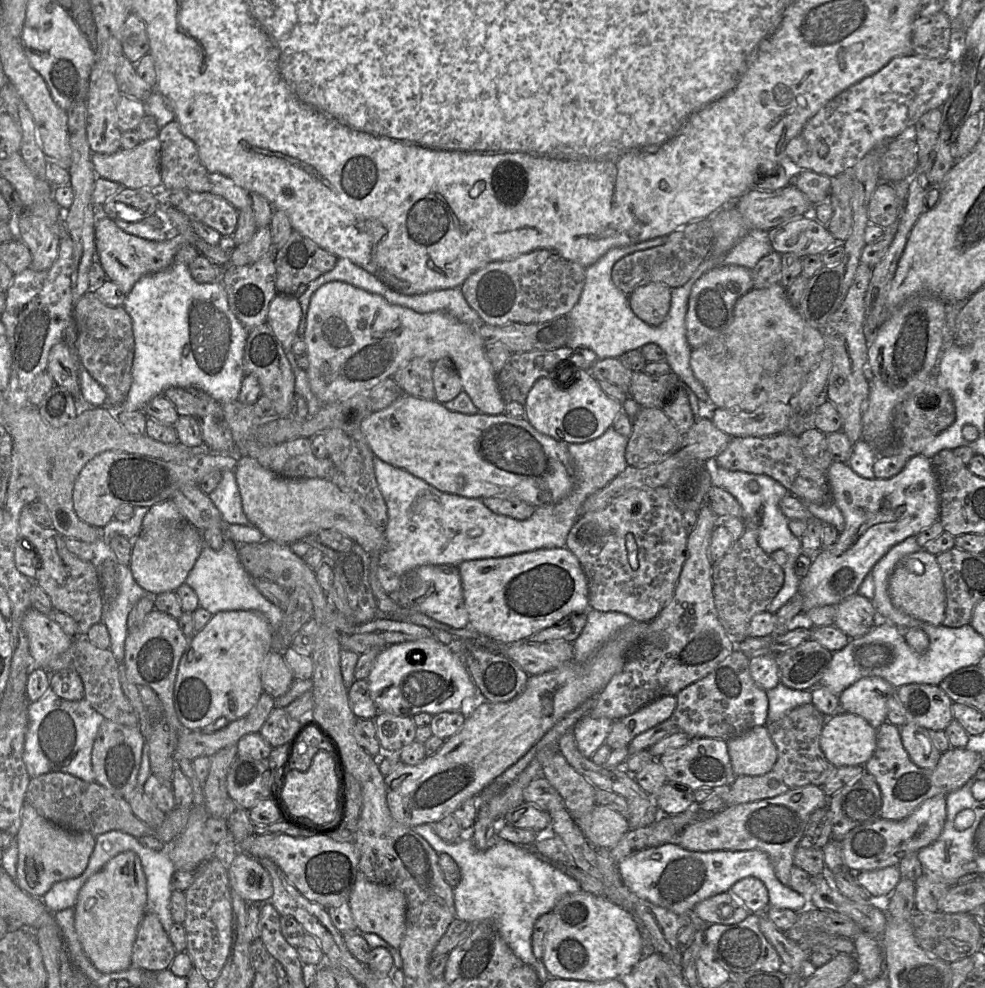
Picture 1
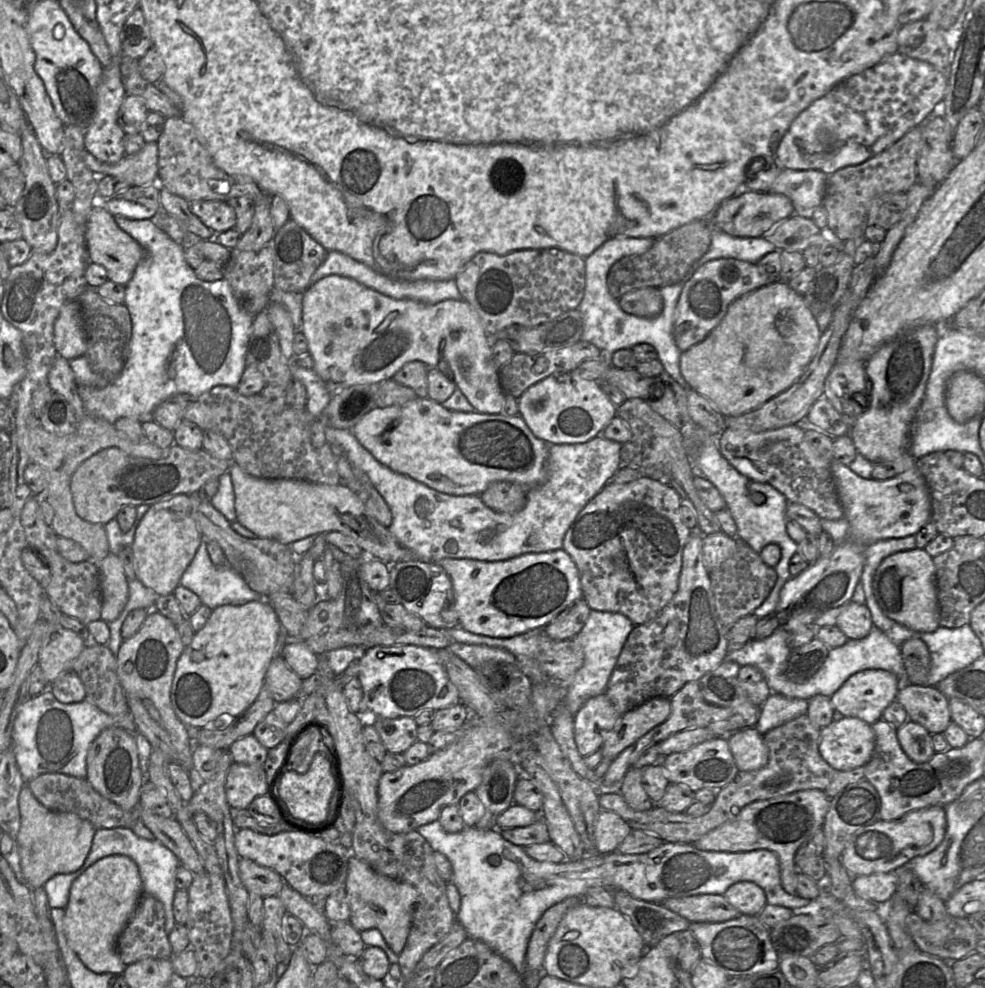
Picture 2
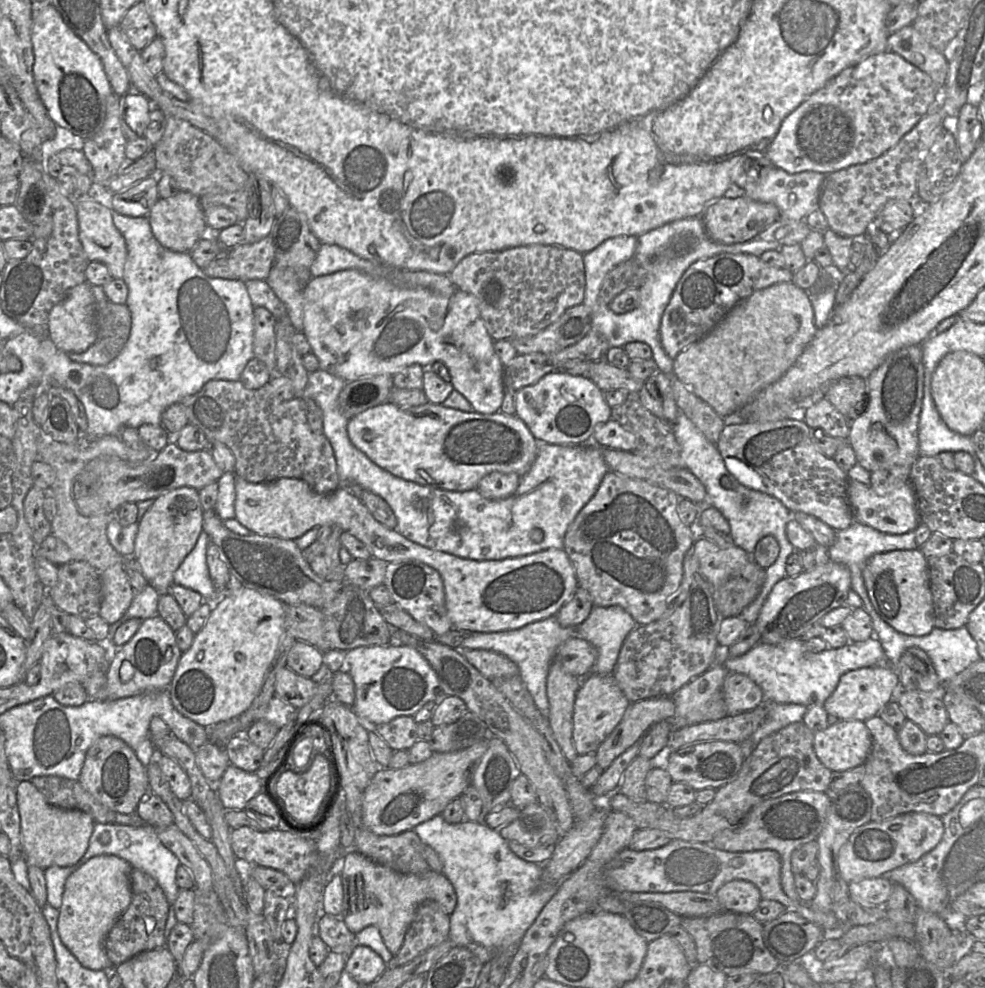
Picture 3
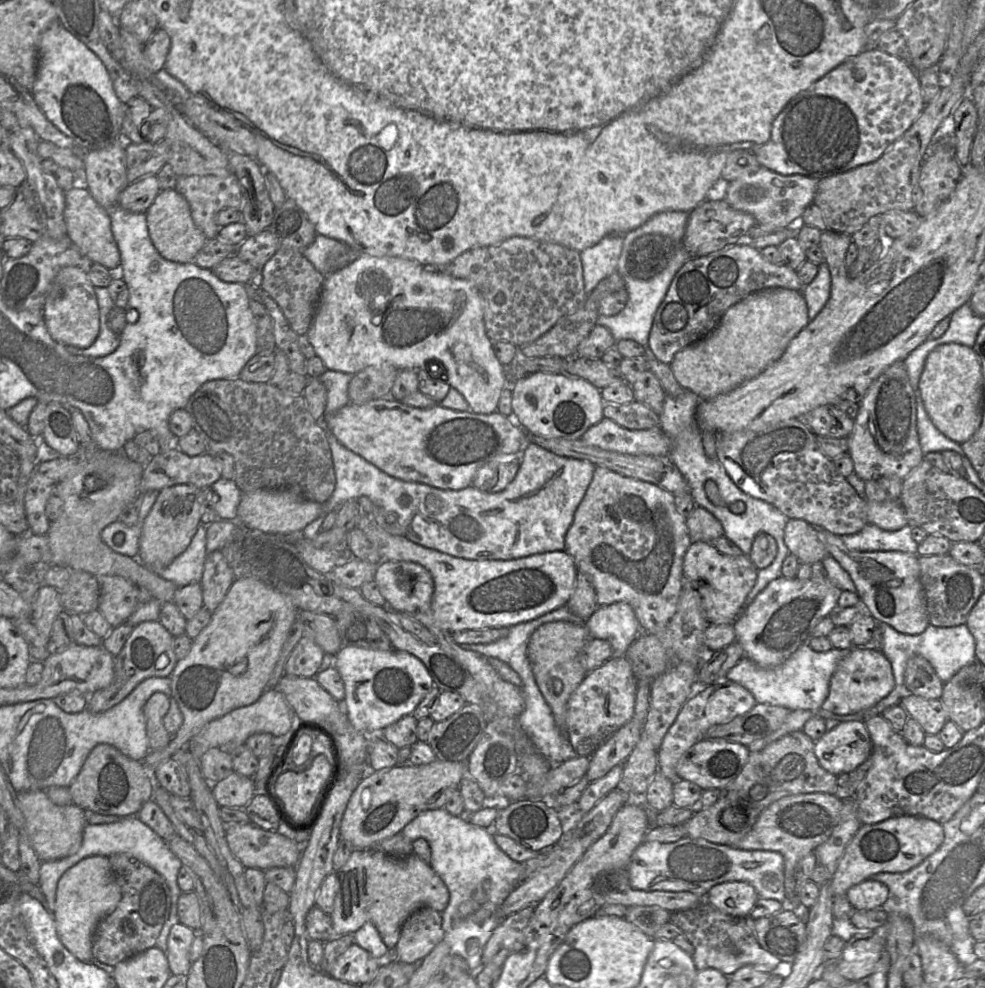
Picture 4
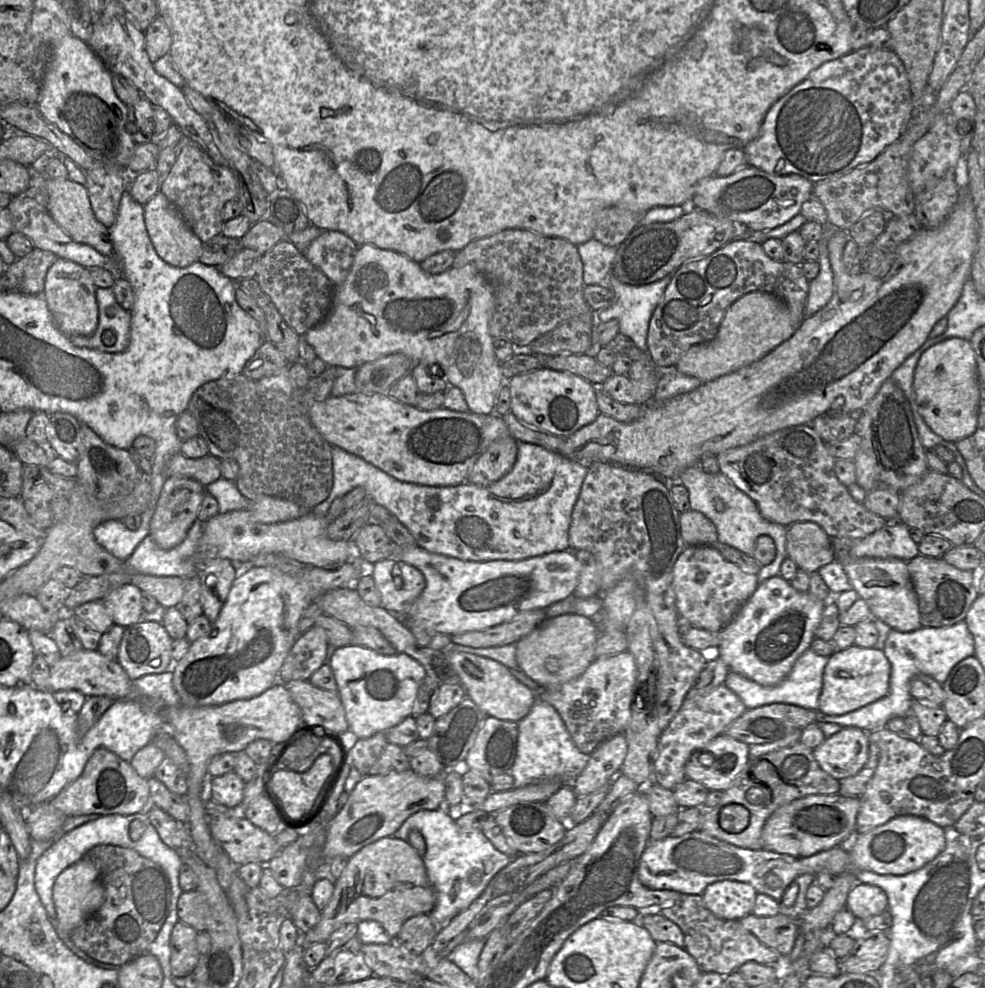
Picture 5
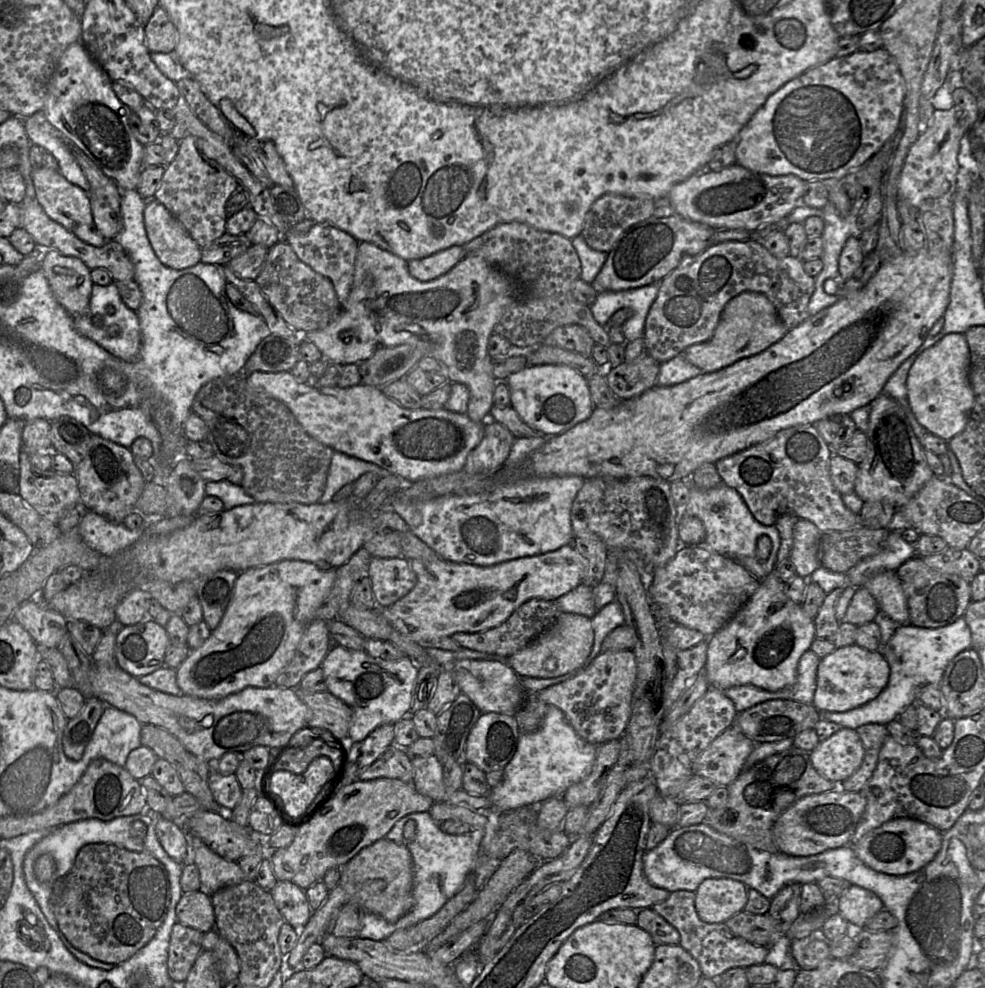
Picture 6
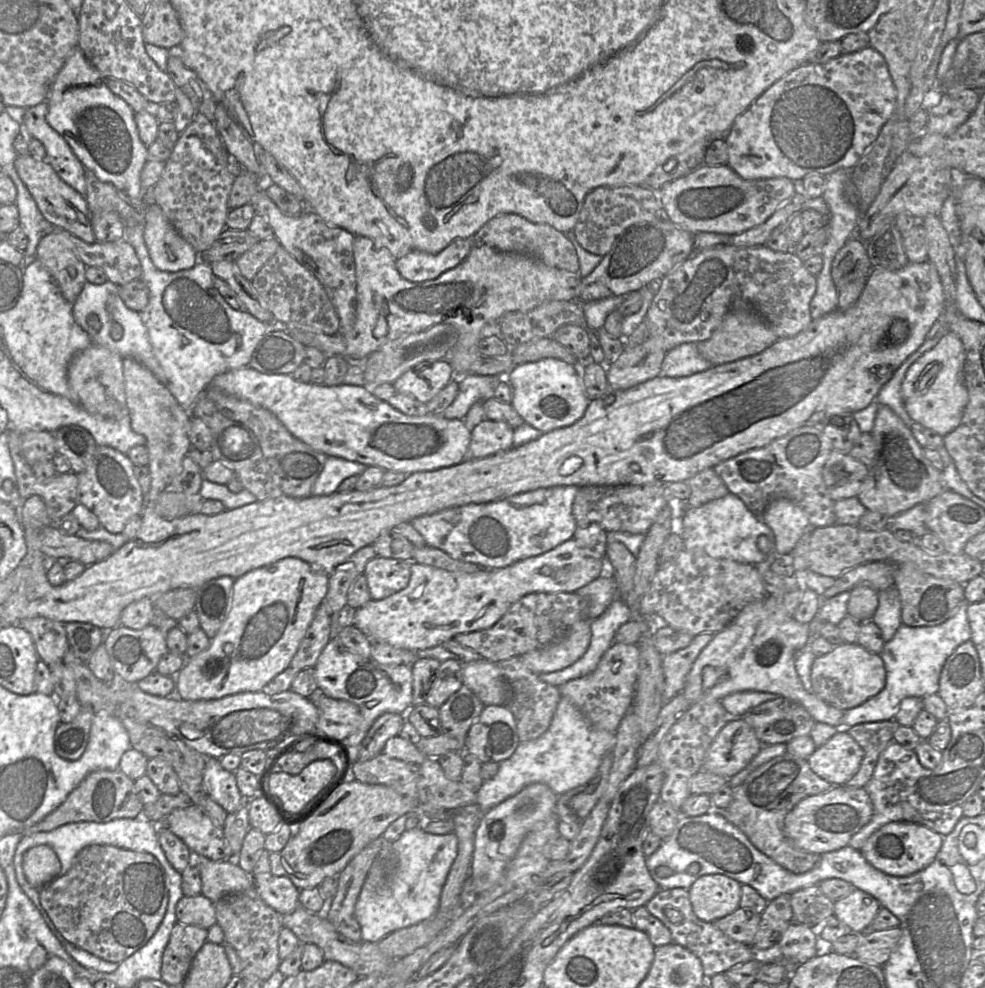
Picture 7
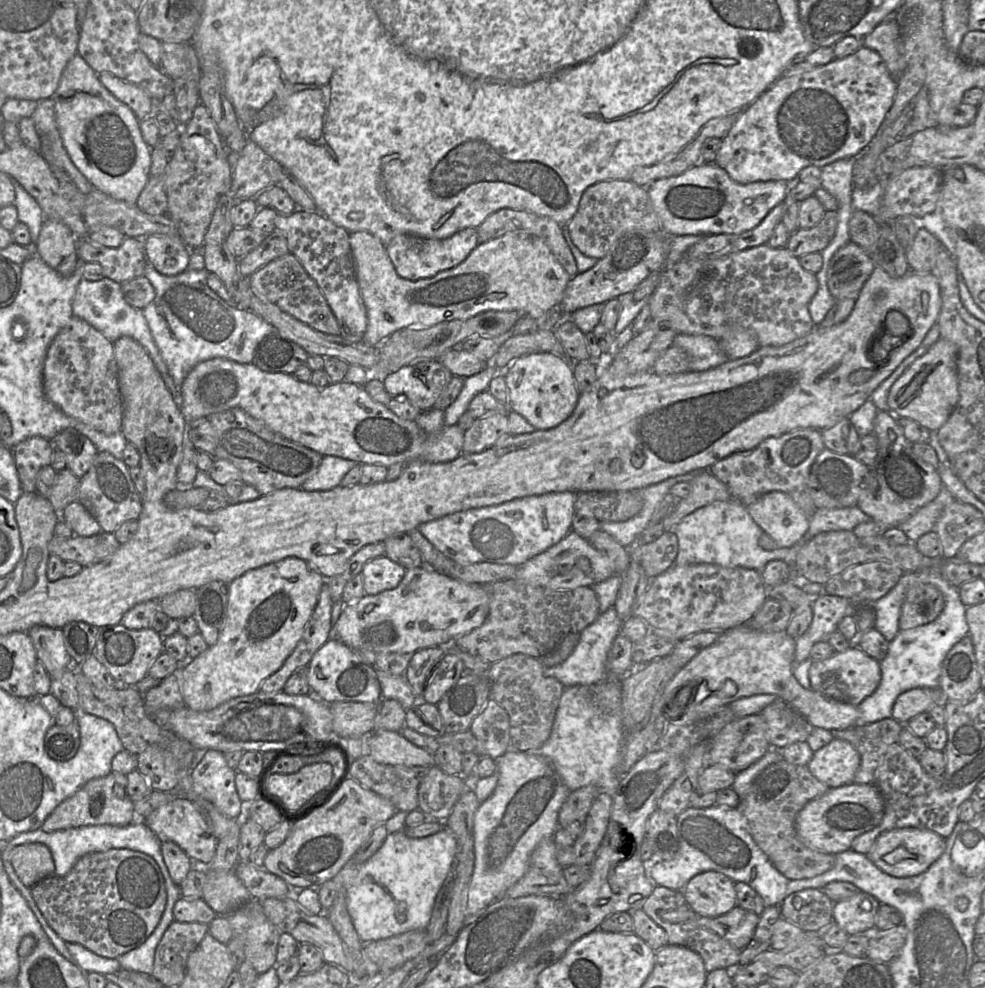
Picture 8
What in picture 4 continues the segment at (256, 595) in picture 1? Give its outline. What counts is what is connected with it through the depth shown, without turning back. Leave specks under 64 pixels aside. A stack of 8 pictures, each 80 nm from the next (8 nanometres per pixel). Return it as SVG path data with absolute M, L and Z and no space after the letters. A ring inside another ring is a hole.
M200 523L188 548L169 566L155 572L177 587L201 583L207 558L207 526Z

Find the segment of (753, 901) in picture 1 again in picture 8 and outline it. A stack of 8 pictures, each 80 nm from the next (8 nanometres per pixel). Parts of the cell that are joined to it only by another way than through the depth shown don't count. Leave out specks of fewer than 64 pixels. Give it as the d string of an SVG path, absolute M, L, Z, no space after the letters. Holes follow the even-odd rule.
M717 871L695 875L682 891L688 906L699 916L717 917L737 906L735 882Z

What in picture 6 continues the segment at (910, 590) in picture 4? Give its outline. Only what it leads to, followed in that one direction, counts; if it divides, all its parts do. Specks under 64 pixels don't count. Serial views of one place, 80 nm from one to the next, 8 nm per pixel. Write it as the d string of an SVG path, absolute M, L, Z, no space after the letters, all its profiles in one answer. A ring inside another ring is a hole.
M896 571L875 574L863 585L875 598L879 610L899 625L909 623L909 610L901 581Z

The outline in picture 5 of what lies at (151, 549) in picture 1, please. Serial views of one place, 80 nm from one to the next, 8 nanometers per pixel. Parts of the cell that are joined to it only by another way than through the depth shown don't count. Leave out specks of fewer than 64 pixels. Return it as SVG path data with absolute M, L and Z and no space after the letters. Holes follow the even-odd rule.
M170 476L167 478L151 519L149 533L161 549L171 550L185 540L189 529L197 520L198 511L205 494L205 487L194 479L183 476Z

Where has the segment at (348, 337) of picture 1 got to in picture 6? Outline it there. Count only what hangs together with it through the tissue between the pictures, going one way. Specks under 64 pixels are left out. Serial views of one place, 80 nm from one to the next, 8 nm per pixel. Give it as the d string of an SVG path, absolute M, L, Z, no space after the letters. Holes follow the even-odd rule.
M359 242L358 250L354 268L354 278L349 296L345 303L341 306L338 316L325 328L310 331L307 333L298 333L302 339L308 340L313 343L323 354L323 359L327 362L345 364L358 364L369 359L377 350L387 347L394 347L406 343L417 343L420 340L428 341L431 344L431 353L428 356L434 357L445 368L448 377L448 382L461 383L469 389L469 402L468 402L468 417L474 422L483 423L490 418L490 412L494 406L494 390L497 380L493 375L492 358L488 354L488 340L494 332L494 327L501 319L505 311L515 300L515 284L514 281L503 271L497 267L489 264L484 258L478 255L467 254L457 265L455 265L449 272L444 275L430 280L419 281L411 276L408 270L408 263L406 260L400 258L393 253L384 250L370 242Z

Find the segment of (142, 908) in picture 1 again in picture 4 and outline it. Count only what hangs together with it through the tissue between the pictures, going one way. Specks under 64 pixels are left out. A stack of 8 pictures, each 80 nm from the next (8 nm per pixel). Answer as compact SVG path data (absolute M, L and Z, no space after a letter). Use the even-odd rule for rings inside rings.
M107 856L84 858L61 876L56 890L55 928L60 941L78 960L84 963L94 960L92 943L95 930L100 921L116 909L121 897L121 889Z

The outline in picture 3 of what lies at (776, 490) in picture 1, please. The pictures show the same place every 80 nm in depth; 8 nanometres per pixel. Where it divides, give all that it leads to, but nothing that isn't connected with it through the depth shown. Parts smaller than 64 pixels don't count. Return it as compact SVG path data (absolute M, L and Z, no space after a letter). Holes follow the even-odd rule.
M680 412L672 424L676 440L680 446L683 466L692 472L705 486L705 506L717 508L728 520L730 536L734 544L748 554L752 554L756 544L765 536L773 536L780 547L776 561L765 569L766 578L755 600L743 609L739 615L748 624L756 622L761 608L773 586L786 575L786 560L795 548L786 536L786 524L792 518L792 512L777 498L766 493L745 487L728 471L716 445L710 442L702 431L683 413Z

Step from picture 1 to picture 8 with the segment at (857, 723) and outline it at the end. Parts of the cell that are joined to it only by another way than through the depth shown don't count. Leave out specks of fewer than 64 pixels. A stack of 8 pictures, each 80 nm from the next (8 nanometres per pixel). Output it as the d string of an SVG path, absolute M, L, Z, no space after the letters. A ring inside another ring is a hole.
M834 738L813 753L807 768L820 782L834 789L853 782L860 761L858 751L851 743Z

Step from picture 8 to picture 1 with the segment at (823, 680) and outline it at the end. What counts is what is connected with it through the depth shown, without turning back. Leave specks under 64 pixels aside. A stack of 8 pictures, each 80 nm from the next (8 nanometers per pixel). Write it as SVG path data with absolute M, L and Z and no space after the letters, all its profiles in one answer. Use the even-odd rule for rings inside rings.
M864 677L839 694L839 703L845 712L861 716L877 730L887 721L887 701L895 691L896 688L881 677Z

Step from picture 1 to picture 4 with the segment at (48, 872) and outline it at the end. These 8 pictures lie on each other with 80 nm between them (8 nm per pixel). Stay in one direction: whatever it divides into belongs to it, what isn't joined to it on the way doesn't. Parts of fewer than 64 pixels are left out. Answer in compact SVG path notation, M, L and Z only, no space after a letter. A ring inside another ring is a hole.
M42 790L20 792L17 797L25 818L30 844L40 861L62 859L79 850L82 844L83 830L88 824L82 808L74 804L57 805Z

